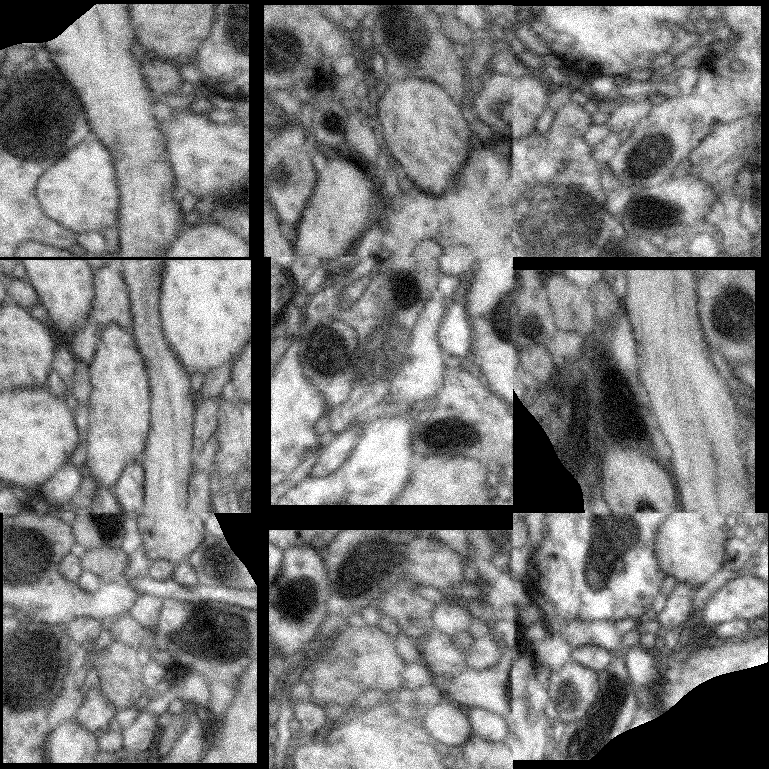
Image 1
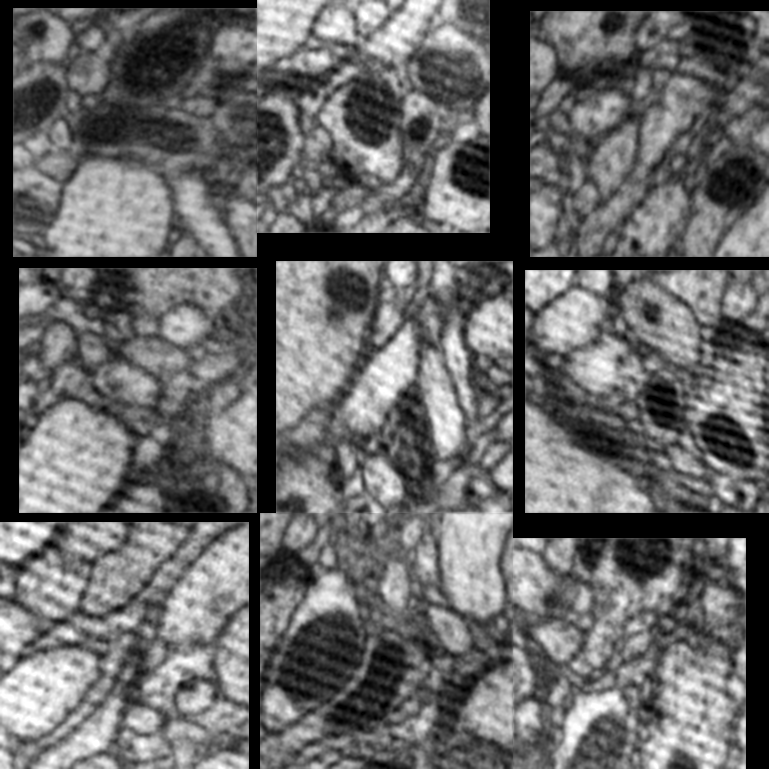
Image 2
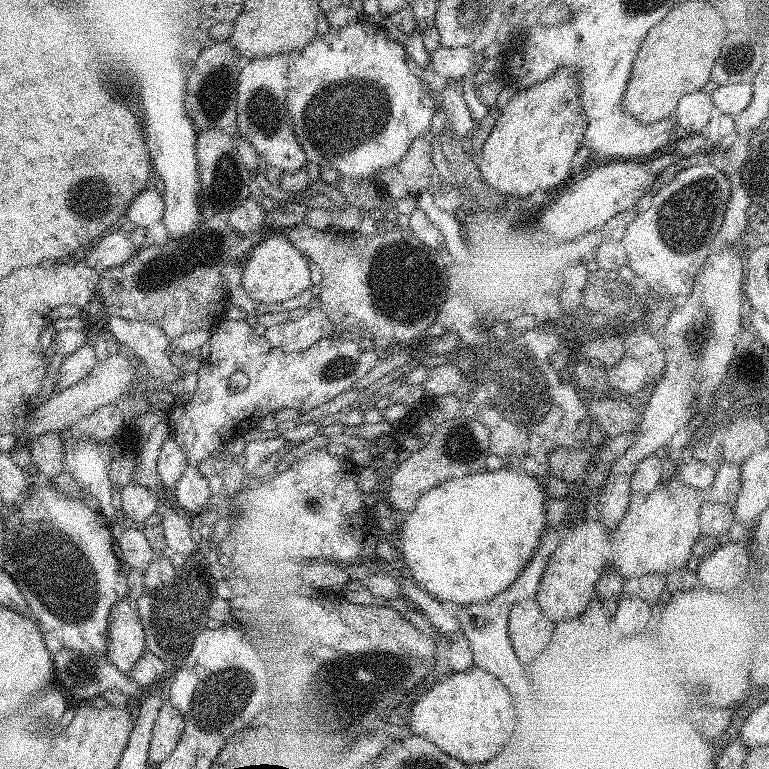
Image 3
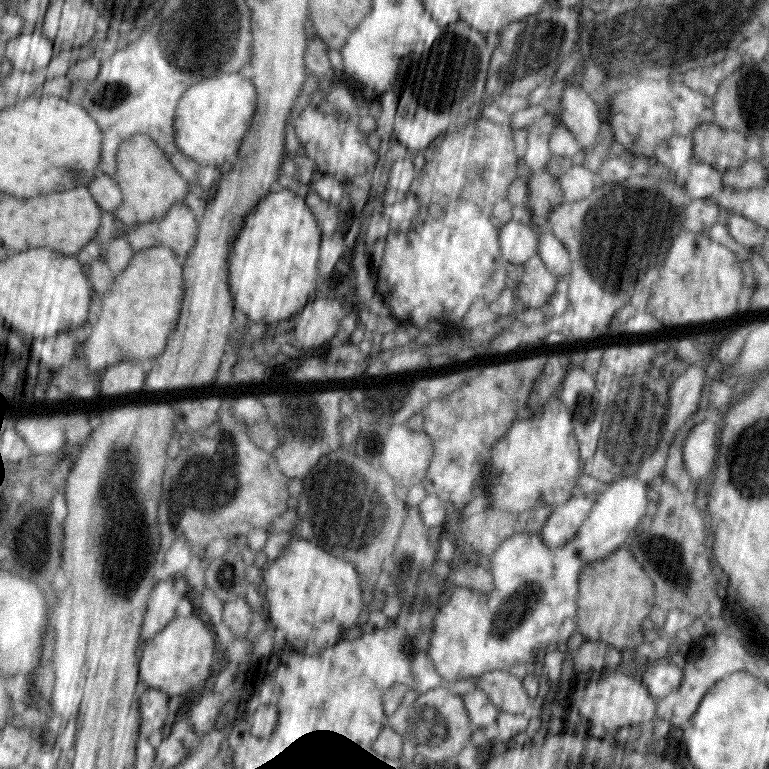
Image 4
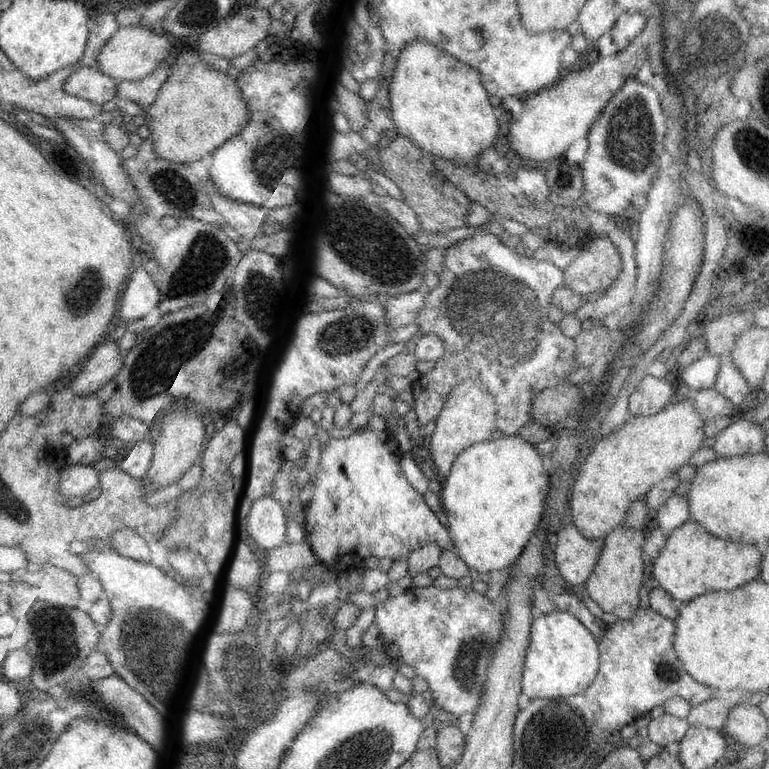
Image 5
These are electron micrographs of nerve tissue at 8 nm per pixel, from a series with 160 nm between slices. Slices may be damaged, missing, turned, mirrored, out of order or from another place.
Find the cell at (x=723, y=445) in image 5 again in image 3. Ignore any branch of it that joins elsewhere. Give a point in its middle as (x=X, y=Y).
(x=728, y=566)

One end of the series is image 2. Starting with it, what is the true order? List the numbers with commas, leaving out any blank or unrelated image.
2, 3, 5, 1, 4

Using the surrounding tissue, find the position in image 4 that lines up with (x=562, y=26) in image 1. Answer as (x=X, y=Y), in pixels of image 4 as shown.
(x=378, y=258)

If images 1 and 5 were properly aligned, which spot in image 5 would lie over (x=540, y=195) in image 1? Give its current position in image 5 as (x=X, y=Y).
(x=484, y=341)

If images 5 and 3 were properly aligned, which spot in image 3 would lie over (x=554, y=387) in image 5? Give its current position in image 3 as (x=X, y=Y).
(x=549, y=442)

